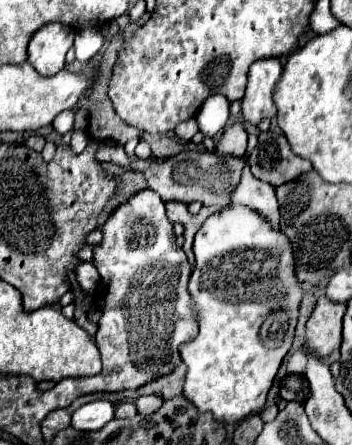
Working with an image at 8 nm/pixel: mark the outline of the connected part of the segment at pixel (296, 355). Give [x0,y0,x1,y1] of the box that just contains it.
[287,350,305,374]

